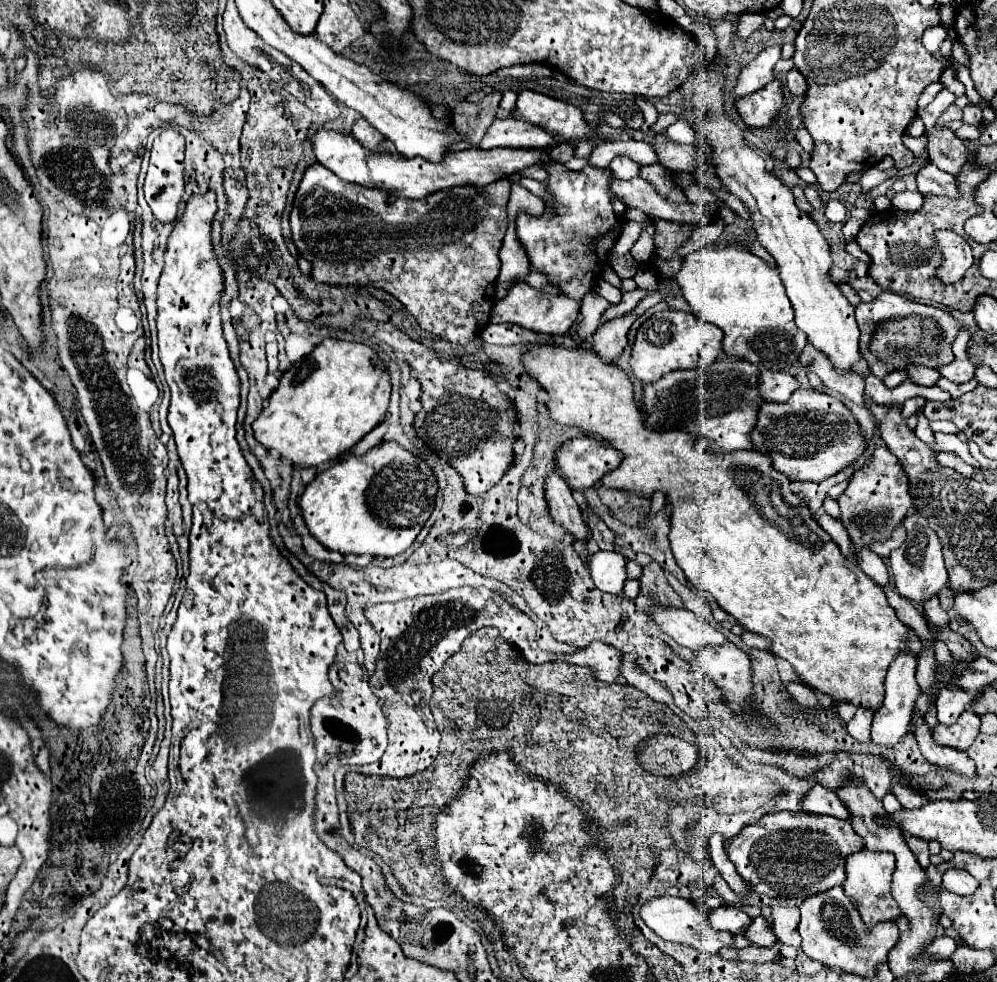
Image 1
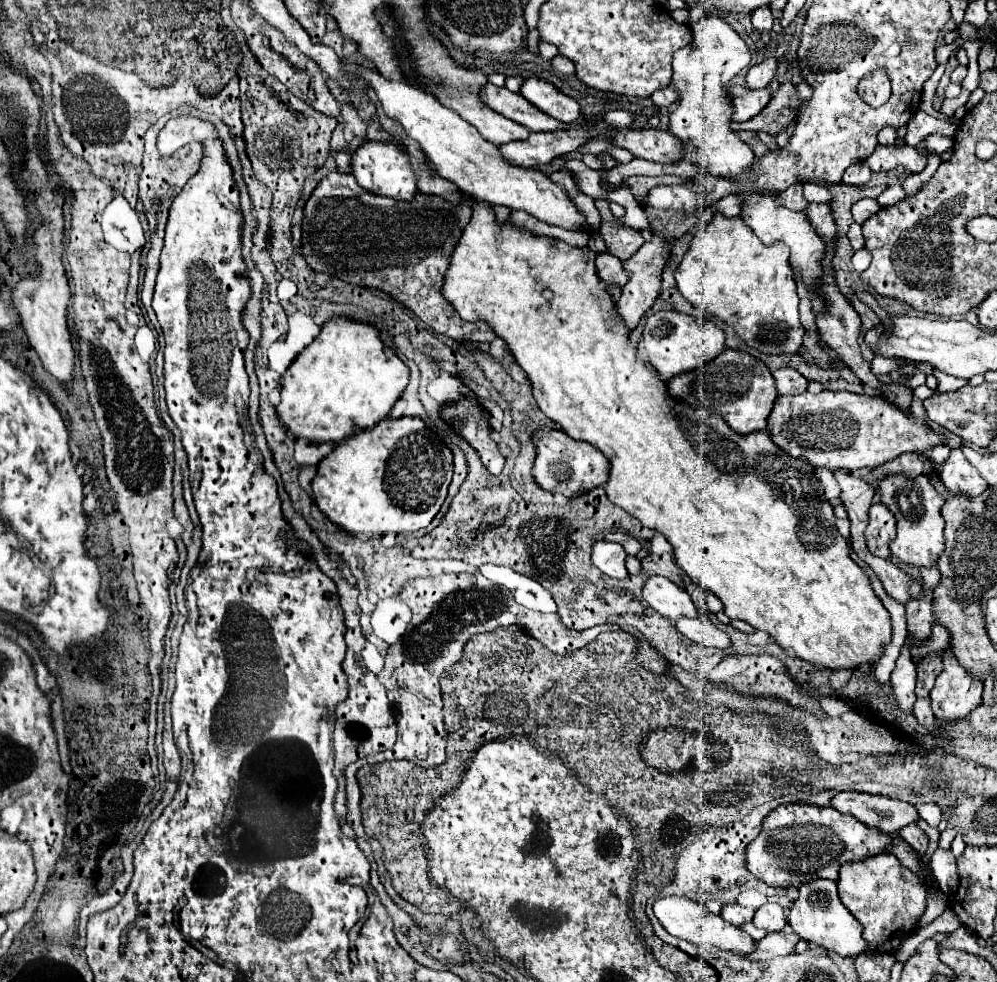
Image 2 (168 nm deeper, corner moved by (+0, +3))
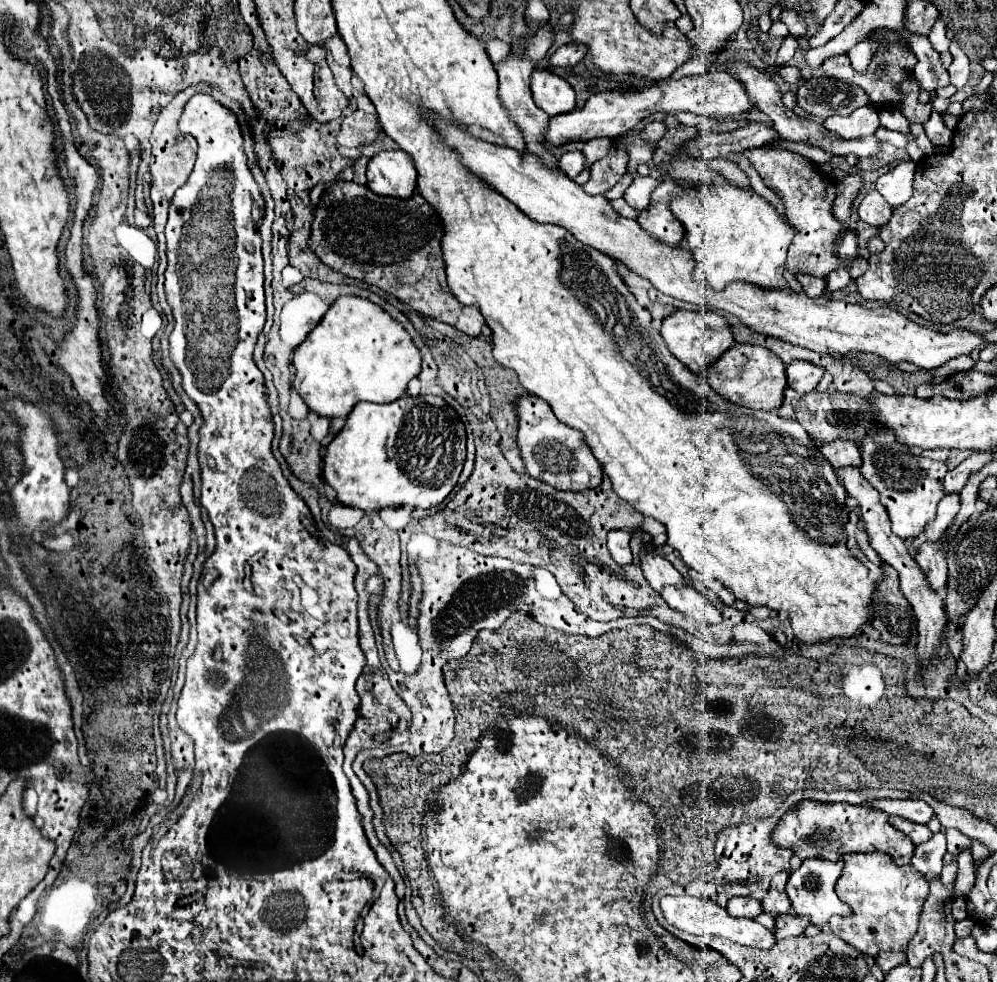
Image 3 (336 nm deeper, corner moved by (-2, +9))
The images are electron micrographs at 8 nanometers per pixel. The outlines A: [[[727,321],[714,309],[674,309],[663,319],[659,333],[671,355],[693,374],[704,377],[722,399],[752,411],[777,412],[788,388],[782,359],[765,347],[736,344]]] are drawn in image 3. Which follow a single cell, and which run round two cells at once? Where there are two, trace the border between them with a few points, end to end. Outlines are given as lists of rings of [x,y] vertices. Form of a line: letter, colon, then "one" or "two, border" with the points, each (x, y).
A: two, border (735, 344), (727, 348), (708, 367), (704, 376)

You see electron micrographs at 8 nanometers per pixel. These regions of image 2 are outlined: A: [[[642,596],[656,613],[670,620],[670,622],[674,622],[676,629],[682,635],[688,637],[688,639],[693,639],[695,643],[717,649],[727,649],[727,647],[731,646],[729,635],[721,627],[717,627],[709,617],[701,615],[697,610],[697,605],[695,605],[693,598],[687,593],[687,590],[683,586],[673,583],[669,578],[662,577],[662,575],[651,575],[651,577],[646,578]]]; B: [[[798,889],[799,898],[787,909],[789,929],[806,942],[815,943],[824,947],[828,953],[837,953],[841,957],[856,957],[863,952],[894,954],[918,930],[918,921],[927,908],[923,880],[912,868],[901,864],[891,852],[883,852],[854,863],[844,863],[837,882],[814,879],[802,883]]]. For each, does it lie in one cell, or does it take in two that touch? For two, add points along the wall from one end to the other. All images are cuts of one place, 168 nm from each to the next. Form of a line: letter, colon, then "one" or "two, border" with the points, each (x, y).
A: two, border (699, 615), (691, 617), (681, 615), (674, 622)
B: two, border (837, 882), (838, 899), (862, 927), (861, 933), (866, 942), (867, 951)

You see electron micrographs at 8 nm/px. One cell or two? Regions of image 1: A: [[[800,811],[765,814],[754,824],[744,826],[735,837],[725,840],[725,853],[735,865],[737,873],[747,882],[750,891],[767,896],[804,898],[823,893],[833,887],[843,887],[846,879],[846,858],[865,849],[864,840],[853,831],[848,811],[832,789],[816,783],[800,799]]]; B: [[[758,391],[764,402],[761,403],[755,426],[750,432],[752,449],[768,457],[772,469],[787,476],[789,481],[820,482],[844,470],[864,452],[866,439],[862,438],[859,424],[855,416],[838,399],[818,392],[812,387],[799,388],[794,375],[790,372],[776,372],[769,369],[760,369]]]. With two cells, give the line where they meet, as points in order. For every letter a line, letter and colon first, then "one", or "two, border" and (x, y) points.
A: two, border (801, 810), (810, 813), (832, 815), (847, 820)
B: two, border (799, 388), (785, 401), (764, 401)

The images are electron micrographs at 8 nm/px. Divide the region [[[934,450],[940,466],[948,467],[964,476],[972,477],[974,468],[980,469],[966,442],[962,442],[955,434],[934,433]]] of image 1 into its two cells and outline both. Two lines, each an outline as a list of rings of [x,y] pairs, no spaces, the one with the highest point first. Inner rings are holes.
[[[934,433],[933,448],[935,451],[946,451],[957,454],[967,464],[973,466],[975,469],[980,469],[977,460],[969,453],[970,450],[966,442],[962,442],[955,434]]]
[[[936,451],[936,460],[939,461],[940,466],[948,467],[960,474],[964,474],[964,476],[972,477],[973,475],[974,467],[959,458],[957,454],[946,451]]]

